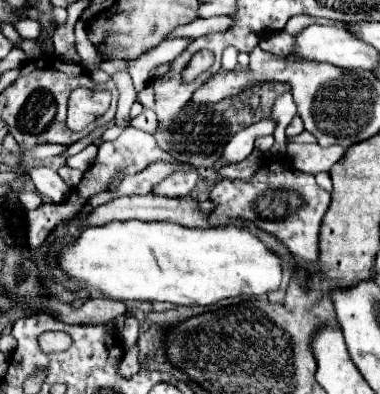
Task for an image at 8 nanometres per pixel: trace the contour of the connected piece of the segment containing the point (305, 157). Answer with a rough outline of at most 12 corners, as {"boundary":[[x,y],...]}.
{"boundary":[[287,143],[303,173],[329,171],[345,155],[341,145]]}

